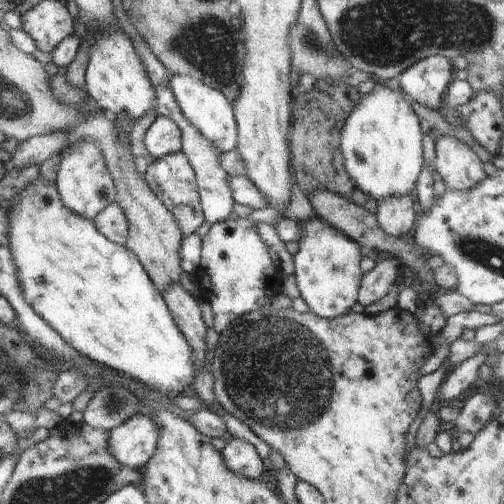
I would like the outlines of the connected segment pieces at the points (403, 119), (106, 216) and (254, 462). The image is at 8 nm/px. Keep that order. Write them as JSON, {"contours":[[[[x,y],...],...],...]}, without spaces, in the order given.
{"contours":[[[[376,83],[374,90],[357,100],[341,131],[344,170],[354,186],[372,202],[413,194],[424,165],[421,123],[401,91]]],[[[110,204],[110,206],[108,206],[106,210],[102,210],[92,222],[95,228],[107,240],[121,246],[126,245],[129,226],[124,212],[118,204]]],[[[231,437],[220,454],[222,454],[224,464],[228,466],[230,472],[250,478],[250,480],[261,479],[264,468],[268,465],[261,459],[252,444],[244,442],[240,438]]]]}

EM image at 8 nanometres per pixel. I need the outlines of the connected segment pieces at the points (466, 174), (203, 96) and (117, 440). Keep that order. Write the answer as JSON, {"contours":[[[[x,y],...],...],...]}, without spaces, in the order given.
{"contours":[[[[446,132],[436,140],[436,171],[449,190],[470,190],[486,178],[483,163],[472,148]]],[[[174,74],[169,82],[172,96],[184,118],[222,153],[230,152],[237,146],[237,128],[233,114],[233,103],[222,92],[208,87],[188,74]]],[[[136,414],[110,430],[108,450],[120,466],[141,470],[157,452],[158,426],[150,414]]]]}

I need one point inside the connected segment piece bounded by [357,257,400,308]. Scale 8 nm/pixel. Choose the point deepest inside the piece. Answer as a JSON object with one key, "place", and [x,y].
{"place":[377,283]}

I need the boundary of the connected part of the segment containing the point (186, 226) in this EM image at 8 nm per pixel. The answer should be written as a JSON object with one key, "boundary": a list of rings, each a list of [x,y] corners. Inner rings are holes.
{"boundary":[[[181,151],[168,154],[149,164],[144,176],[146,176],[145,180],[150,186],[150,190],[156,194],[156,197],[176,220],[183,237],[195,234],[196,230],[205,222],[205,217],[199,198],[196,176],[188,158]]]}

